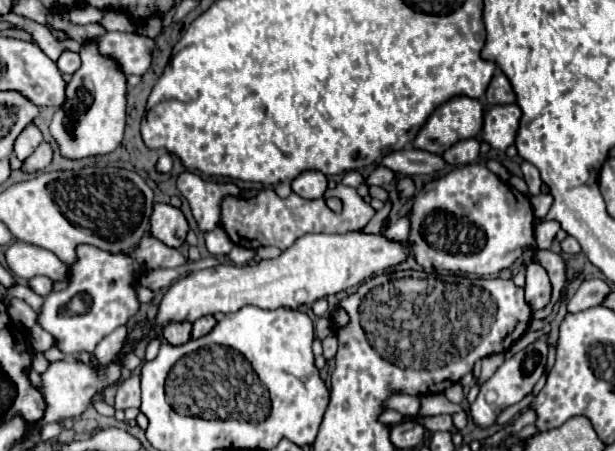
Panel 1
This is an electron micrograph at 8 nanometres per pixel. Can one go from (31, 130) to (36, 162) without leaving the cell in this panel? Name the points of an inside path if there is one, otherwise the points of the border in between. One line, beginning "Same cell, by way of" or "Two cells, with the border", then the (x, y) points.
Two cells, with the border (23, 161), (35, 151), (35, 148), (41, 142), (44, 142)

